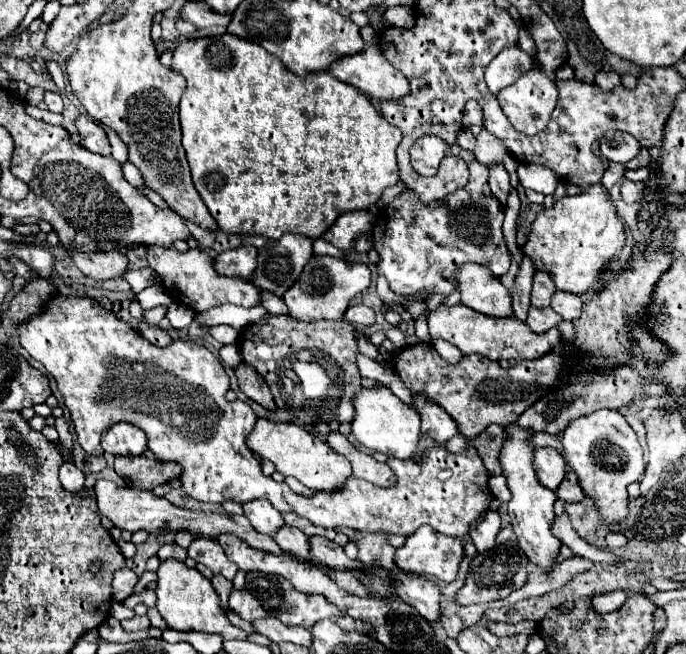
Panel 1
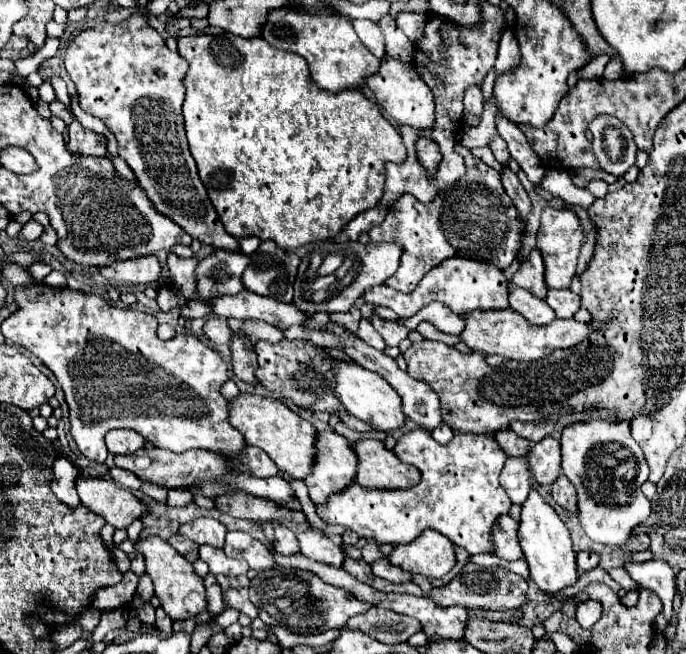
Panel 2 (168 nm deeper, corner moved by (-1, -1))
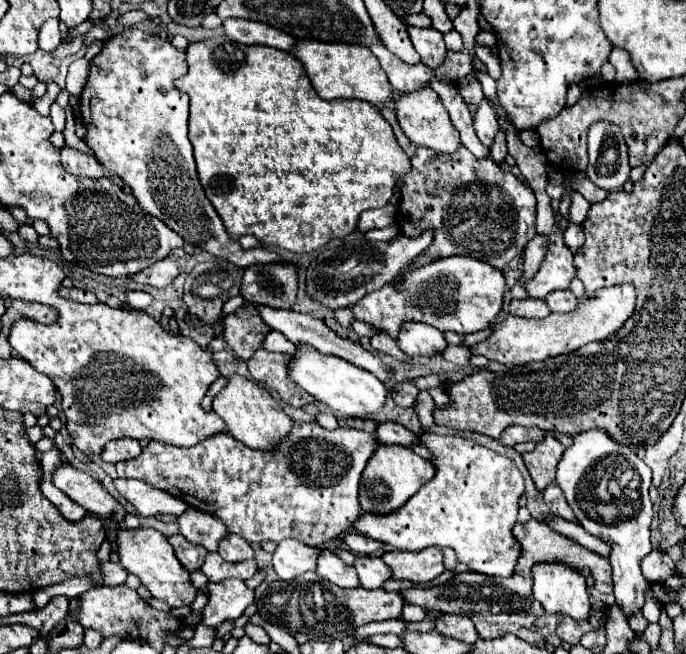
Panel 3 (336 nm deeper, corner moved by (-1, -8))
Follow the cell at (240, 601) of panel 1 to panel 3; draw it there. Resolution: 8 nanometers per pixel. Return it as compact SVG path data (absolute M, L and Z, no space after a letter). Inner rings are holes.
M226 579L220 583L208 583L208 605L204 607L202 623L216 627L228 619L238 619L248 605L254 603L254 591L246 587L242 579Z

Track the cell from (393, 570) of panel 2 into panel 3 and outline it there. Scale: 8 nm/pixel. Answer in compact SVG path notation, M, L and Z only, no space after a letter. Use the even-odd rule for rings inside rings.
M368 555L356 557L354 567L358 571L358 579L364 589L378 589L386 579L390 579L390 569L384 565L382 559L372 559Z

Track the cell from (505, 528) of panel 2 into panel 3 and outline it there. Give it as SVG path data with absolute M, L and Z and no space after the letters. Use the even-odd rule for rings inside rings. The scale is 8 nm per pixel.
M530 519L528 523L516 523L514 527L514 535L516 539L520 541L522 545L522 559L518 561L516 565L516 571L518 573L530 573L534 565L538 563L564 563L572 569L582 569L582 567L588 567L594 581L598 583L598 591L602 593L612 593L612 575L610 575L610 559L608 557L602 557L594 551L588 551L586 547L582 547L580 543L560 535L558 531L552 531L548 525L536 521L536 519Z

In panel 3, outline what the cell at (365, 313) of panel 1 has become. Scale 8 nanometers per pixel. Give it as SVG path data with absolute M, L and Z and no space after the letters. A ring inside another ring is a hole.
M406 323L398 335L398 347L412 357L440 357L448 343L442 331L426 323Z

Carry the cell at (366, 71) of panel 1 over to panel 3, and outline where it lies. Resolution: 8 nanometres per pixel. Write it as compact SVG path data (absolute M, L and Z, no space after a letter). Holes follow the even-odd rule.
M422 87L414 93L398 93L398 99L394 99L394 109L402 131L416 147L428 147L436 153L454 153L460 147L460 133L452 125L446 107L432 87Z

